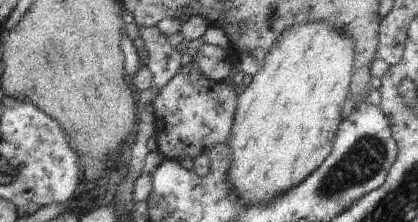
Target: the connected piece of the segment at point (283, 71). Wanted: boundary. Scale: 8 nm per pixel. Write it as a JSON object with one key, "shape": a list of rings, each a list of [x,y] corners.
{"shape":[[[326,21],[305,22],[299,25],[289,26],[283,30],[276,40],[274,48],[266,57],[260,72],[253,77],[250,84],[240,90],[240,96],[237,106],[237,116],[233,126],[233,137],[229,140],[228,146],[233,150],[233,168],[229,173],[229,179],[233,187],[239,192],[239,195],[245,200],[255,203],[267,203],[276,195],[283,193],[295,184],[301,183],[308,177],[314,169],[318,168],[321,162],[332,152],[333,140],[336,136],[337,126],[341,121],[345,109],[342,107],[348,97],[351,74],[353,73],[353,56],[355,55],[355,42],[344,32]]]}

